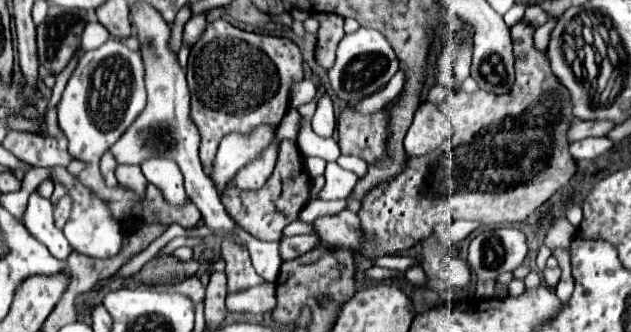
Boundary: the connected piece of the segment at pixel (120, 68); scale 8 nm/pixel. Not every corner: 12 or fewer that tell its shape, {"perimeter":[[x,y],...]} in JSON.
{"perimeter":[[88,50],[58,102],[76,180],[124,232],[140,196],[98,160],[146,108],[144,62]]}

